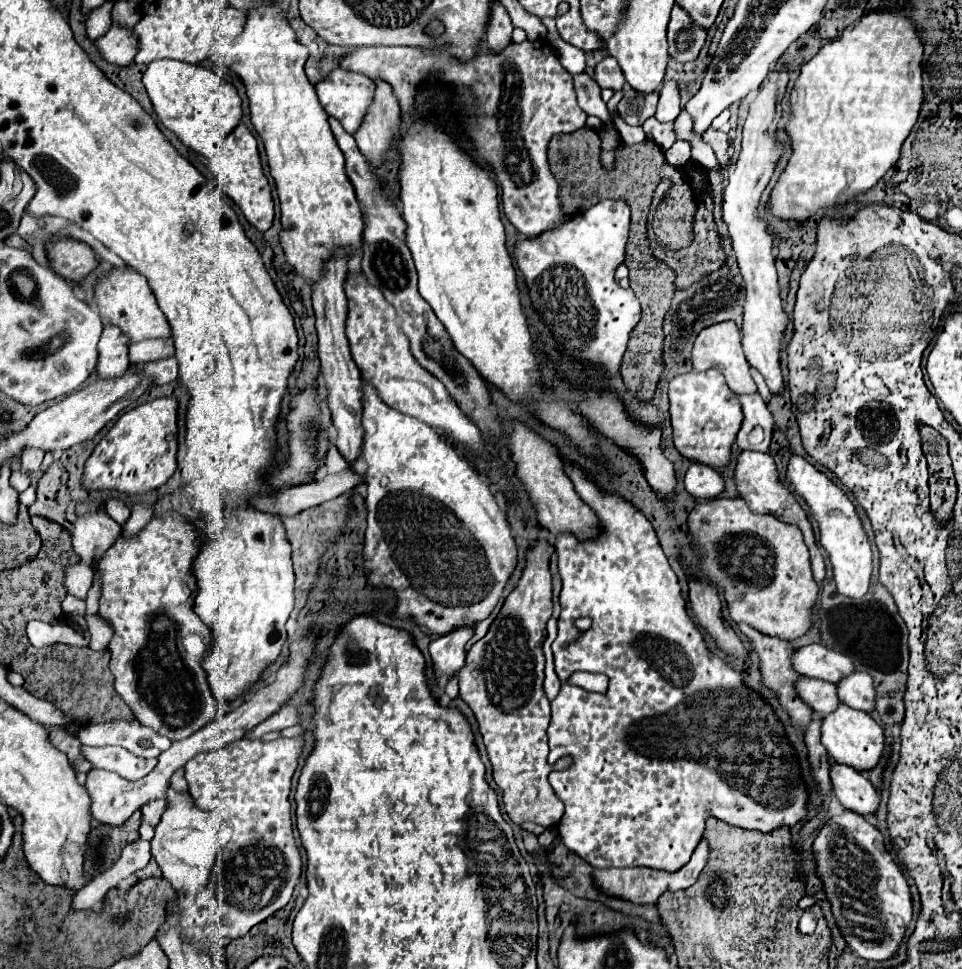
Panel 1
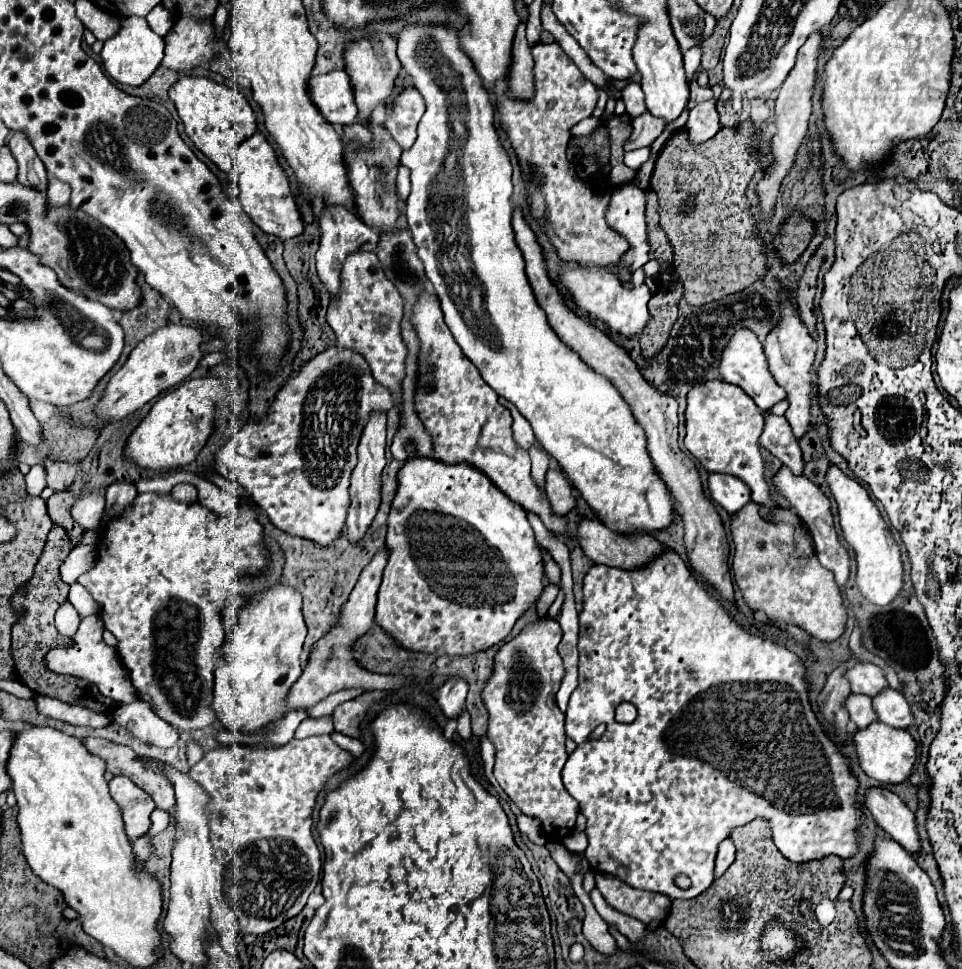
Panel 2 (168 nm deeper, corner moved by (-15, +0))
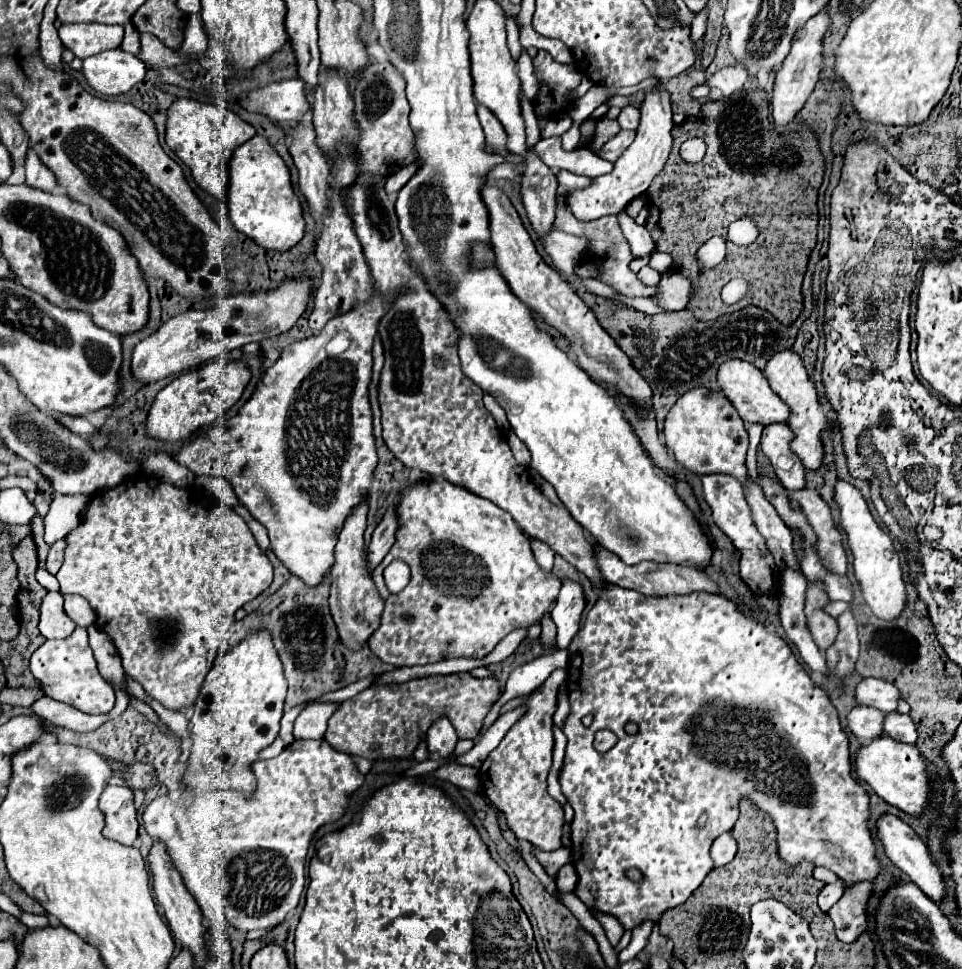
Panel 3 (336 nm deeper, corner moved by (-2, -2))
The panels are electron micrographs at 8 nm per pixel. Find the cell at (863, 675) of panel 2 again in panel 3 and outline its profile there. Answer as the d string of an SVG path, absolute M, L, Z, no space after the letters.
M865 678L855 690L857 702L865 706L873 706L881 712L895 712L897 702L901 700L899 690L887 682L887 680L877 680L877 678Z

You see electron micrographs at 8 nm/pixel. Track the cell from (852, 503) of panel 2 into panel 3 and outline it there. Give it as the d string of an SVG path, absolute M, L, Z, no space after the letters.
M843 480L837 482L837 486L835 486L835 502L839 506L841 524L843 524L843 530L847 532L849 548L851 548L853 558L855 558L853 560L855 578L861 584L861 590L863 590L863 596L865 596L865 600L869 604L869 608L881 620L891 622L891 620L899 618L901 612L905 610L905 604L907 604L907 592L905 592L905 580L903 580L901 562L899 562L899 556L895 554L893 540L891 540L889 532L879 528L879 524L875 522L875 518L869 512L869 506L867 506L865 498L849 482L843 482Z

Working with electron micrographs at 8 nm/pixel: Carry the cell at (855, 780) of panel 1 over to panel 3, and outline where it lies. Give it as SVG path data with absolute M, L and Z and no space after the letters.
M885 814L879 818L877 822L877 832L879 832L879 838L885 846L885 854L891 858L891 862L903 872L909 876L909 880L913 884L917 884L923 894L927 898L931 898L933 902L941 902L945 898L945 880L943 880L943 874L941 870L937 868L935 860L929 856L929 850L927 850L927 844L913 832L911 826L907 826L903 820L899 820L897 816L891 816L891 814Z

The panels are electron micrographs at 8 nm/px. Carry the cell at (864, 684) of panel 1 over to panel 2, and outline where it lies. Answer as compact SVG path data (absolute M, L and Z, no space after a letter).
M884 688L884 692L878 692L872 698L874 712L880 722L890 724L894 728L908 728L912 724L912 714L906 698L894 690L894 688Z

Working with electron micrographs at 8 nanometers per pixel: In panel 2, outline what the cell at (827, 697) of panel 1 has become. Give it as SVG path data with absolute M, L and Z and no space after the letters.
M852 694L852 696L848 696L846 708L848 708L850 720L852 720L858 728L864 728L864 726L868 726L870 722L876 720L876 712L874 712L874 708L872 708L870 696Z

